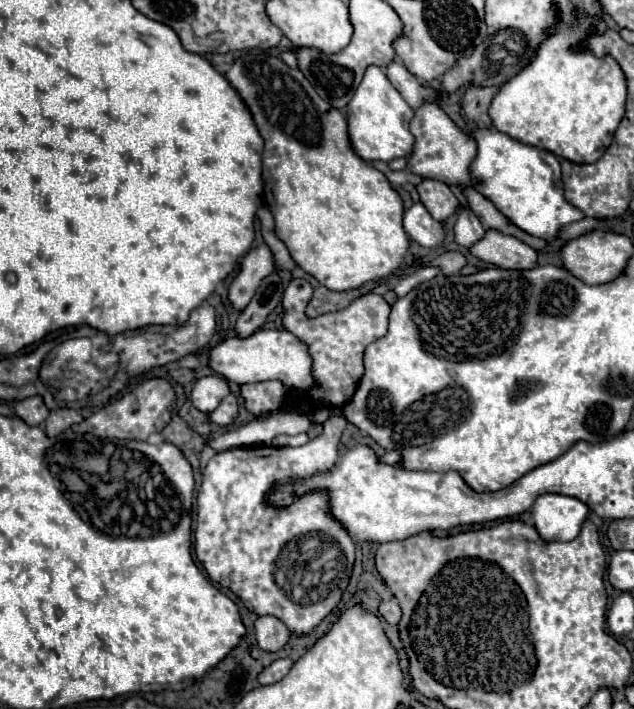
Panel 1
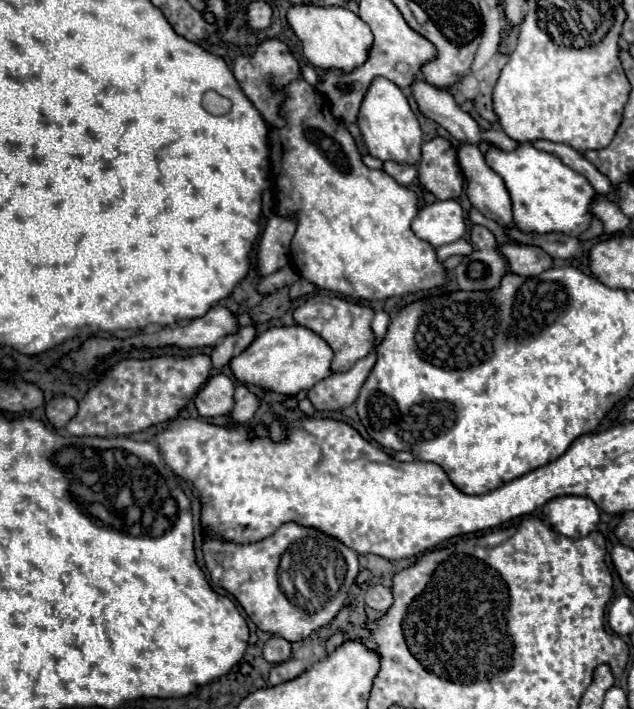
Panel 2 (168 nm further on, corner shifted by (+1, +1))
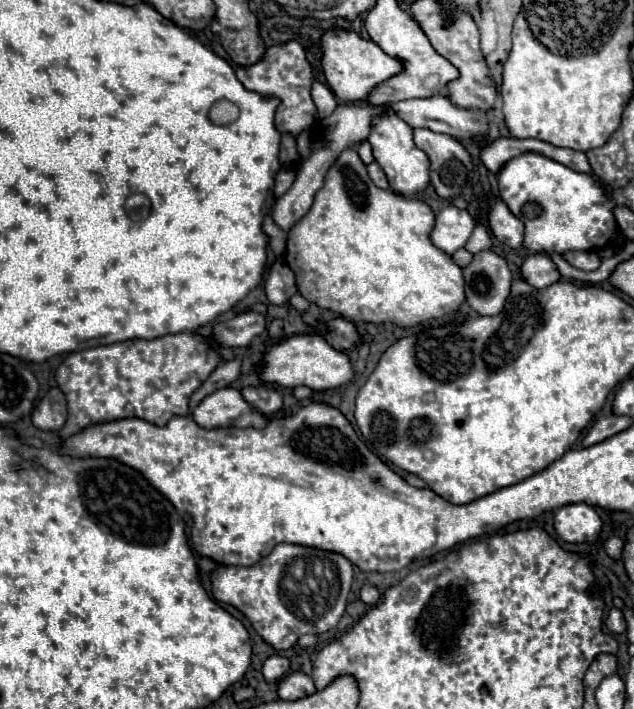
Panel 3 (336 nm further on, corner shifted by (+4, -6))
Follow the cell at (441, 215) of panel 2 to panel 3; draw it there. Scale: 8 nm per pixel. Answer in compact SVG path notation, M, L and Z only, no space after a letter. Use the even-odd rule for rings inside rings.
M447 206L437 214L435 228L431 232L431 240L445 254L455 254L461 246L467 244L473 232L473 218L467 210L459 210L455 206Z

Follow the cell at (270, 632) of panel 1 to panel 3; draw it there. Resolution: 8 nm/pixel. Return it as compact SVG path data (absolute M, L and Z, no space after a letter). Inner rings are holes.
M275 654L265 660L263 664L263 676L267 682L279 682L289 674L289 660L281 654Z

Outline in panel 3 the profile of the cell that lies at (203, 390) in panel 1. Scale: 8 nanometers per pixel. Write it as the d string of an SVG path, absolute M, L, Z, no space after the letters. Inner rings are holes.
M223 388L205 396L205 400L193 410L193 420L203 428L263 428L267 424L267 420L257 410L253 410L235 388Z

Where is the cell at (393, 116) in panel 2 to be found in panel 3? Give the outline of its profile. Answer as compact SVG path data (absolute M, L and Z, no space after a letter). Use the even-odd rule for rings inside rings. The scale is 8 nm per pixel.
M381 116L381 120L373 120L373 132L369 134L369 142L373 146L373 156L387 174L389 188L401 196L413 196L429 186L429 158L423 150L419 150L413 142L413 128L401 120L399 116Z

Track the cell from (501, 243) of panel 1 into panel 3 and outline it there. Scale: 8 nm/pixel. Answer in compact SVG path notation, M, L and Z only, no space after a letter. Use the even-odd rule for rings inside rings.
M529 254L521 266L521 276L533 288L547 288L549 284L555 284L561 280L561 274L555 262L547 254Z

